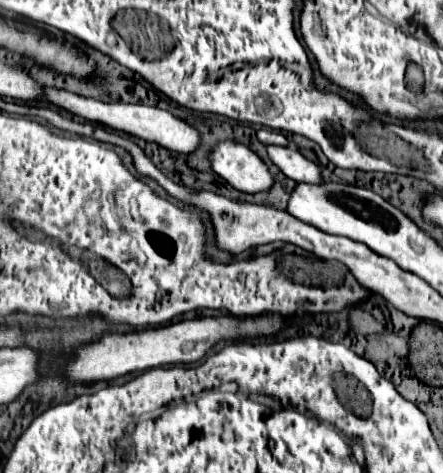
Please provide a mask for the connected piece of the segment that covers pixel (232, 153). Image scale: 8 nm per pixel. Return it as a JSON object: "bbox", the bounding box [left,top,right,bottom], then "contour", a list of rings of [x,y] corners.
{"bbox":[211,140,275,194],"contour":[[[231,140],[215,146],[215,152],[211,152],[211,166],[235,190],[245,194],[267,192],[275,182],[269,168],[255,152]]]}

